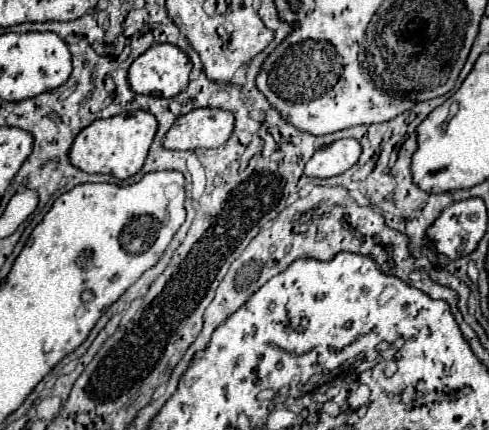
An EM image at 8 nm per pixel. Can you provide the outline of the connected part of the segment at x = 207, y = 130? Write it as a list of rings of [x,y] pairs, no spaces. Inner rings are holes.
[[[195,109],[181,115],[169,129],[163,147],[165,149],[215,149],[227,143],[235,127],[231,111],[221,109]]]

